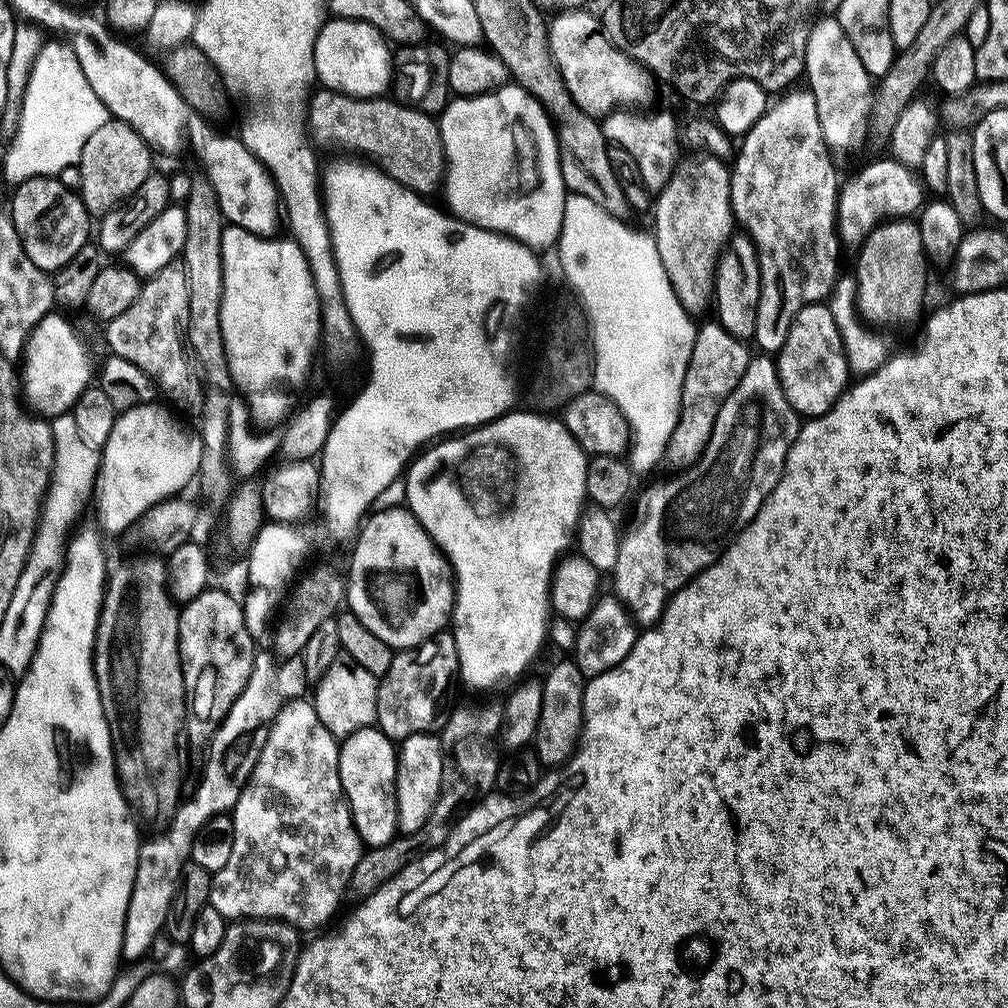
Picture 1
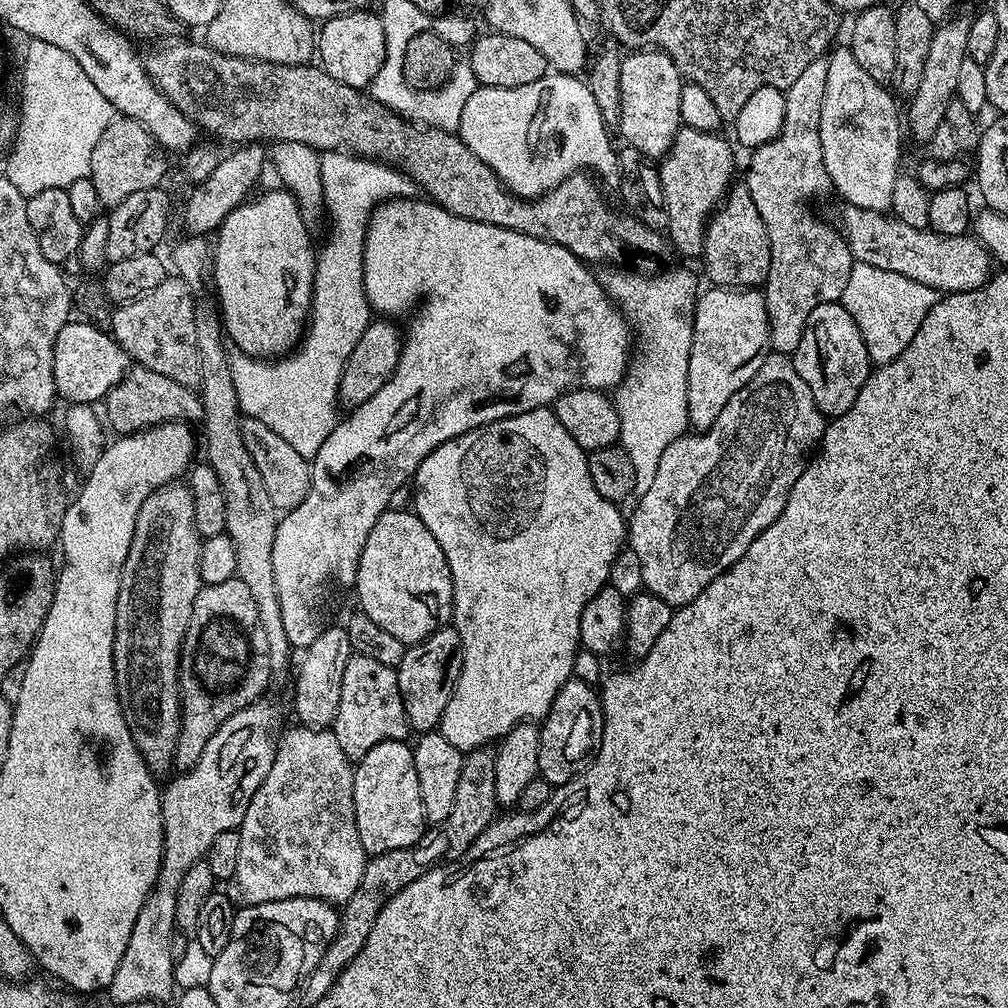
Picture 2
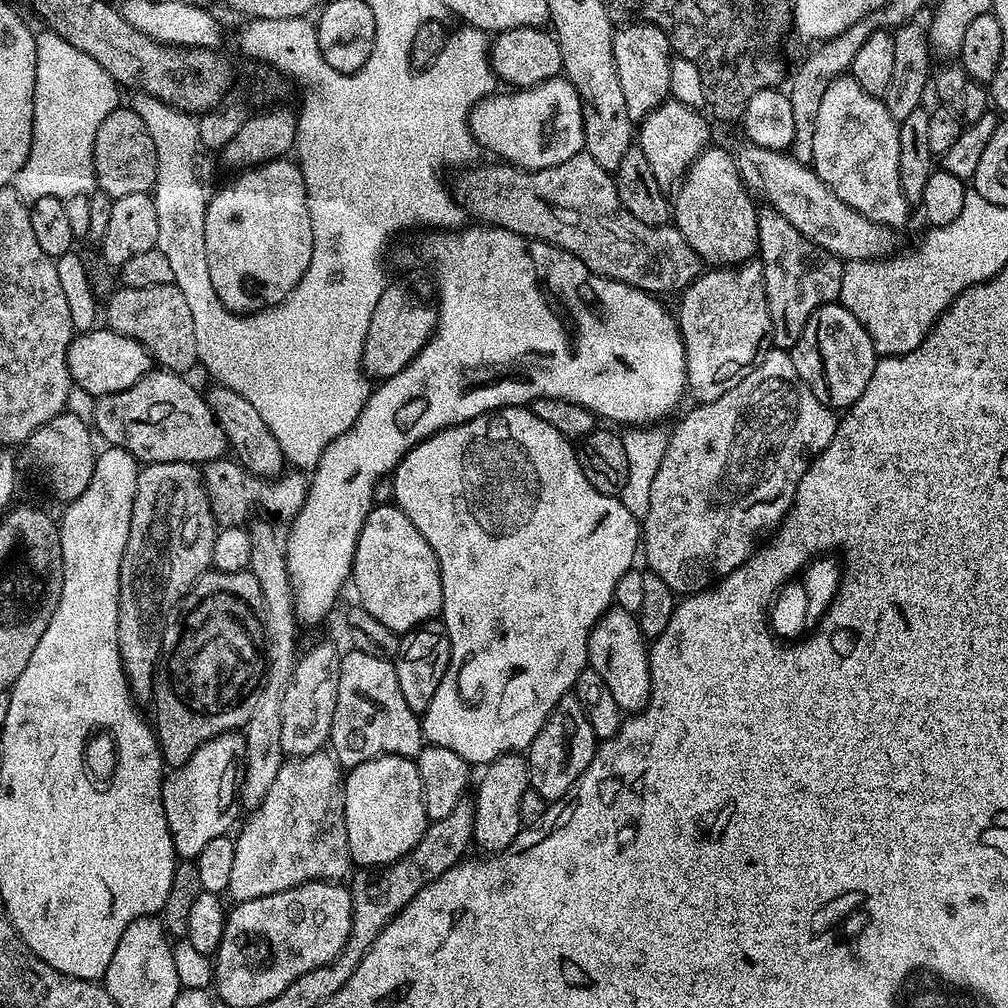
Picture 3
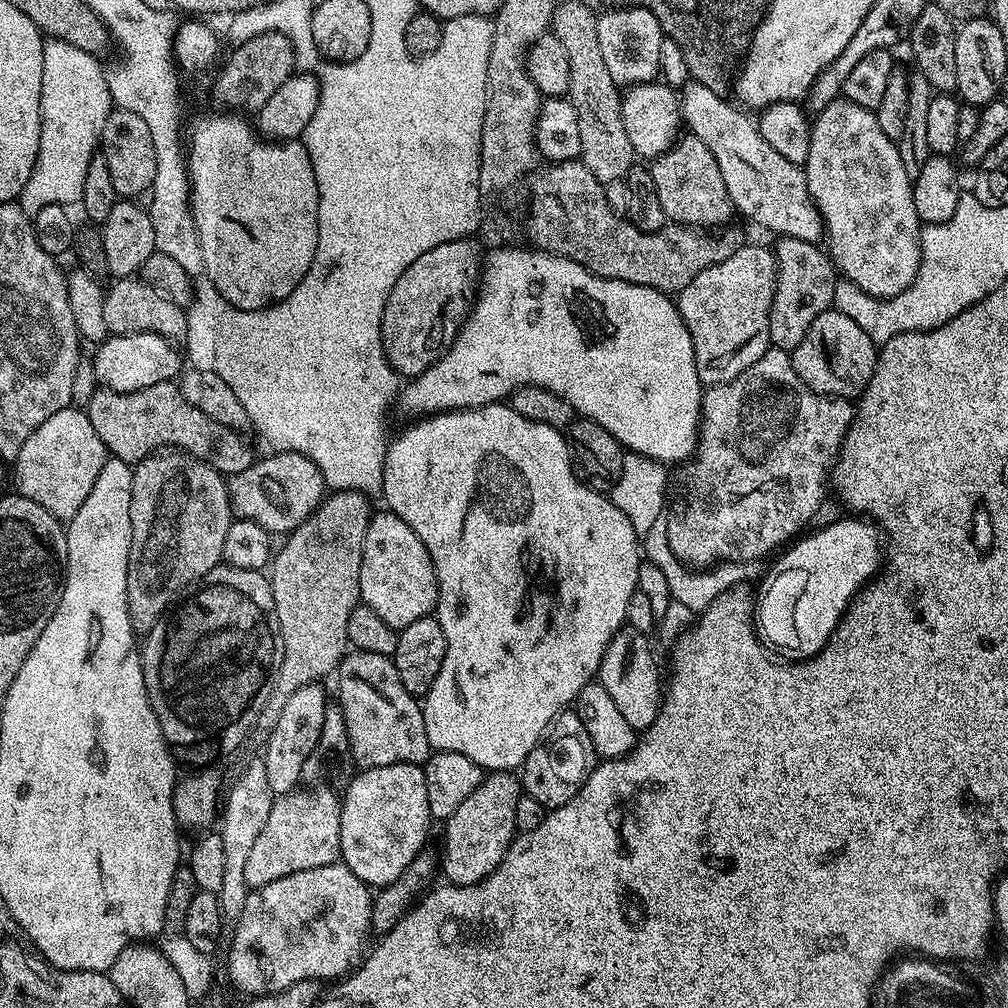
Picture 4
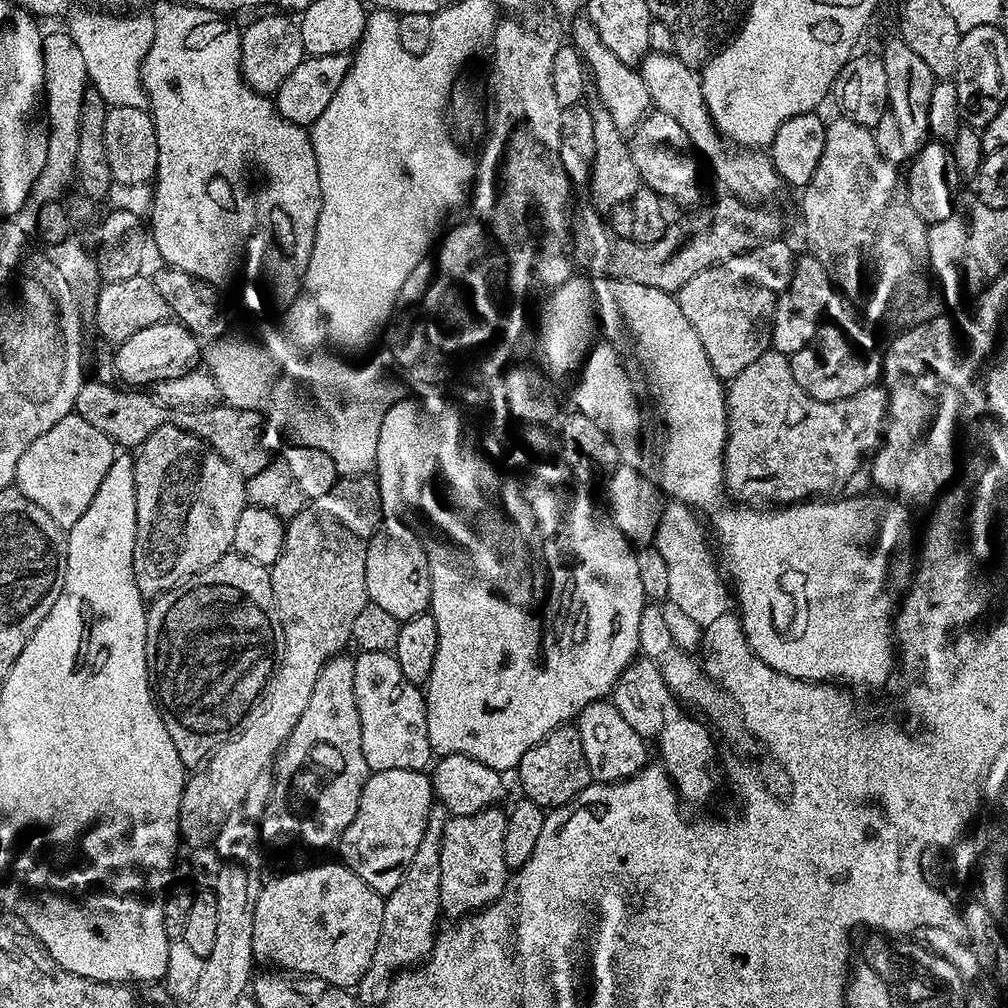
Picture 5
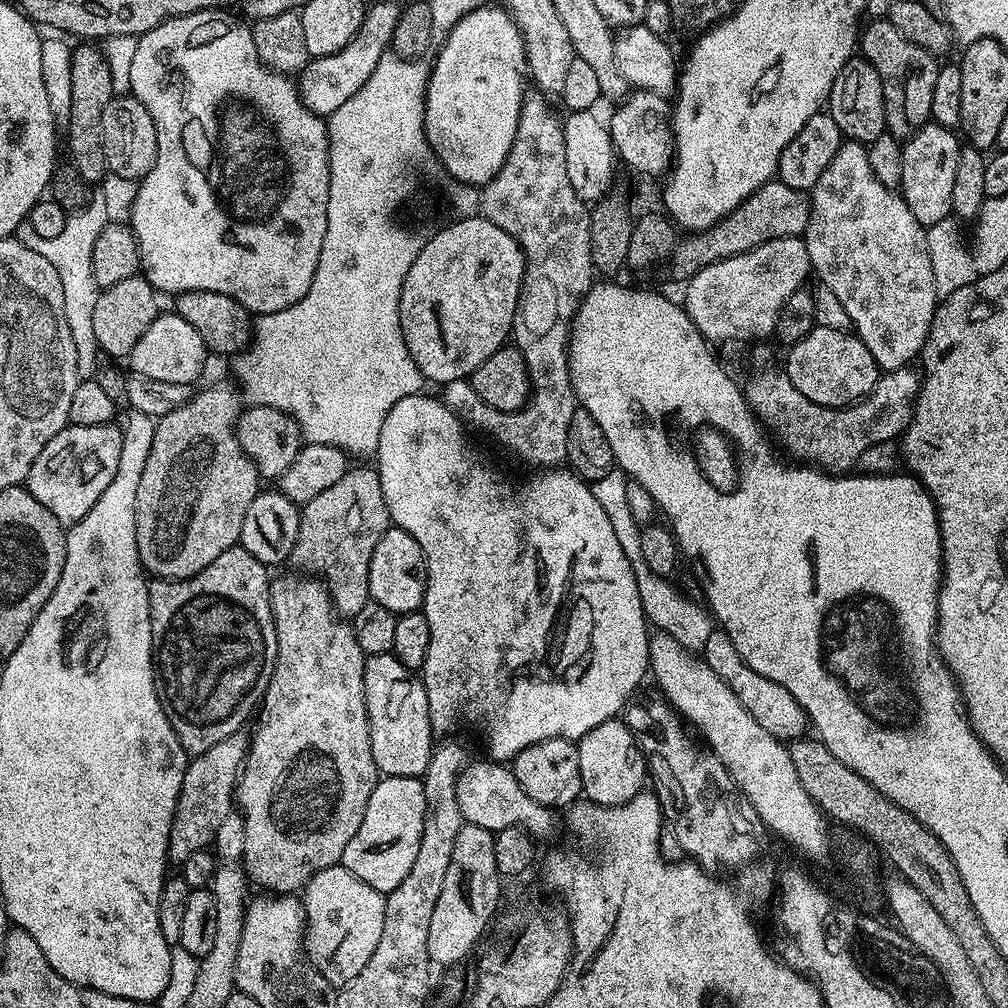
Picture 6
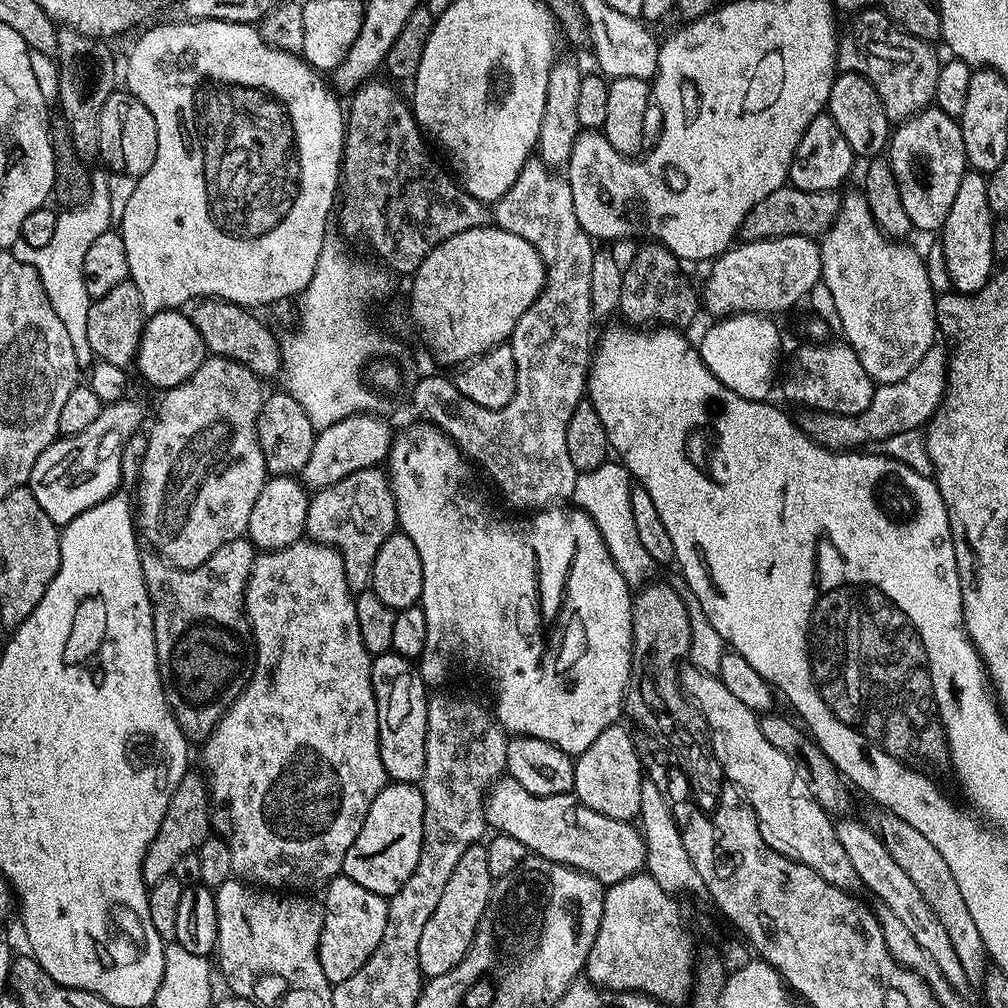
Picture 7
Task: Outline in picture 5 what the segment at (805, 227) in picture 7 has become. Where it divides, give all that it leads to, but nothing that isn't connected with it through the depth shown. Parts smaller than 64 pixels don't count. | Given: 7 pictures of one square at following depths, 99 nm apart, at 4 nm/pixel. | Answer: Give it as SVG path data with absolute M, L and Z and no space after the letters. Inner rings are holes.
M737 196L721 197L713 204L697 207L693 216L673 219L666 234L653 244L637 244L627 235L615 240L604 221L607 219L595 208L585 206L570 220L570 255L575 267L590 276L638 282L638 286L654 286L654 290L675 294L694 274L785 235L784 216L778 209L768 208L772 206L767 203L750 204Z

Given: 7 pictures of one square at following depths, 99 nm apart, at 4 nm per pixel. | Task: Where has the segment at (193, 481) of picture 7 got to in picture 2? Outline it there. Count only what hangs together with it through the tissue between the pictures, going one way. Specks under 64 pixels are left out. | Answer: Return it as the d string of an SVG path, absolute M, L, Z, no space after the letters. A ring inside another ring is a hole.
M184 482L163 484L156 488L142 502L136 515L136 525L132 531L132 545L126 554L126 562L120 569L118 582L118 598L116 599L116 613L114 614L114 636L112 642L112 682L116 685L116 701L120 703L120 713L130 730L130 738L134 742L137 754L146 762L149 773L164 772L172 764L172 755L176 752L176 735L182 732L182 705L178 691L178 669L180 666L180 641L184 635L184 628L194 606L194 598L202 587L202 537L195 528L195 502L192 491Z

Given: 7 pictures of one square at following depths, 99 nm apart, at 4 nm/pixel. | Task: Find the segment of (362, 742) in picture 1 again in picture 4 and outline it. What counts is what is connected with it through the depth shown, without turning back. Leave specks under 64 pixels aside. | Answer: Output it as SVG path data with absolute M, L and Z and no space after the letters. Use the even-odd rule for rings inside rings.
M395 764L357 771L348 789L342 792L340 805L340 860L362 883L379 890L393 884L414 862L419 852L425 851L428 824L433 823L430 806L426 802L426 778L419 764Z

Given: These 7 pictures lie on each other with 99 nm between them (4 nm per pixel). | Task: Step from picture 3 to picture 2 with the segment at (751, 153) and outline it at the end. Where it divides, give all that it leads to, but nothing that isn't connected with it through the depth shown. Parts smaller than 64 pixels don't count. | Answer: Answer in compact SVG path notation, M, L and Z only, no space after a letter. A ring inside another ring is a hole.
M845 205L842 212L842 234L848 241L848 248L853 259L859 263L872 265L891 273L902 274L909 283L921 282L926 290L938 290L937 293L969 292L980 289L991 279L994 270L994 261L991 251L977 238L965 233L933 232L930 228L909 226L896 216L878 211L868 211L862 207Z

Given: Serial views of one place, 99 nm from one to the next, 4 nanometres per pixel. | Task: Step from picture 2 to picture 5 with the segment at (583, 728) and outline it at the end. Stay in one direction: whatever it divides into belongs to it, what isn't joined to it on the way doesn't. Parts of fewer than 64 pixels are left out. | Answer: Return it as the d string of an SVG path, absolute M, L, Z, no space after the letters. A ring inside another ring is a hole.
M574 726L555 728L545 740L538 742L538 746L522 754L518 775L520 788L524 791L521 793L540 808L551 810L568 804L592 780L586 766L586 754L582 754L582 738L578 730Z

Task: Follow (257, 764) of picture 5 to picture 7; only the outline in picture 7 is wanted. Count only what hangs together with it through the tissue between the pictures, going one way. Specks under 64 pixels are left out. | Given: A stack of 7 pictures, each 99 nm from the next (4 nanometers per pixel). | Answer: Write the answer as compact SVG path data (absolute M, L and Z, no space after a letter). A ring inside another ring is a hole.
M377 466L355 470L334 485L317 491L308 501L304 530L307 539L330 544L340 553L348 591L359 594L369 591L374 574L374 558L378 558L382 542L393 536L397 528L392 482L387 471ZM190 770L178 782L178 790L170 798L170 806L166 806L166 814L162 818L162 826L158 826L158 834L154 842L146 850L142 858L142 878L151 886L162 882L162 878L171 876L174 865L182 854L199 848L203 840L210 836L210 793L205 777L199 771Z

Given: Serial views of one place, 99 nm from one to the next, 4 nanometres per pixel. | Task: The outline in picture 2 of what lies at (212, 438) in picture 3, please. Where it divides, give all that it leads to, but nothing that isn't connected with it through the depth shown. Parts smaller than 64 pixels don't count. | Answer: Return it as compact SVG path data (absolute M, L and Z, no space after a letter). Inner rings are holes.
M139 366L129 367L124 376L108 391L108 395L102 401L102 407L107 427L109 424L110 427L117 428L117 433L120 434L135 432L154 424L163 424L165 420L196 422L203 414L200 397L193 389L174 382L174 378L154 374L154 370L146 370Z

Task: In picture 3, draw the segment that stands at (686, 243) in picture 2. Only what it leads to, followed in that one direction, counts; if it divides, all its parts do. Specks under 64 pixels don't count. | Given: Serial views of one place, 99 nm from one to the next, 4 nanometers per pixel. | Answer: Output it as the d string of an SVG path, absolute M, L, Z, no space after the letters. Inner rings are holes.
M675 98L665 100L638 124L638 146L642 154L646 154L646 162L650 162L654 178L658 178L658 182L666 190L679 185L688 167L700 157L709 144L707 122L690 105Z

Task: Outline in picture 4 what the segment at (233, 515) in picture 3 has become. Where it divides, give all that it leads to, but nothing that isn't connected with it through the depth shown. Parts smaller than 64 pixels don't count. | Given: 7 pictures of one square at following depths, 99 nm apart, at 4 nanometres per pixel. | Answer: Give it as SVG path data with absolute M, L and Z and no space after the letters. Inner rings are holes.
M274 452L262 460L257 459L246 470L229 477L229 496L233 515L237 519L254 521L270 534L281 536L290 534L315 510L323 499L326 485L321 471L315 466L312 459L306 458L297 452Z

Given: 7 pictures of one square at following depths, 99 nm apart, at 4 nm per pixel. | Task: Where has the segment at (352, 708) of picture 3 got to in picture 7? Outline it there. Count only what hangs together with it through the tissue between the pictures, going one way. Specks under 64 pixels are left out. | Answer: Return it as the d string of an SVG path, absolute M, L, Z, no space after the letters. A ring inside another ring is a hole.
M393 651L375 657L372 661L372 689L376 699L374 727L380 735L382 766L389 781L419 785L424 779L426 766L429 693L417 665L405 656L397 656Z

